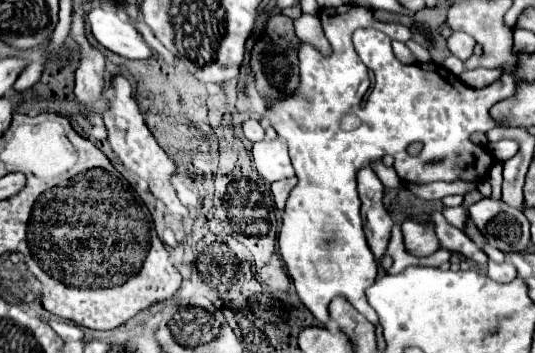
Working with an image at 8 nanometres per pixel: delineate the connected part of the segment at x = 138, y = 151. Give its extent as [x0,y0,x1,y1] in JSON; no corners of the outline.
[103,75,177,185]

